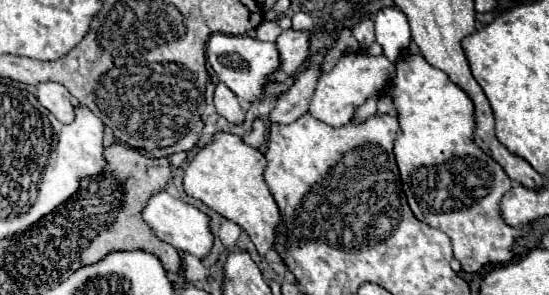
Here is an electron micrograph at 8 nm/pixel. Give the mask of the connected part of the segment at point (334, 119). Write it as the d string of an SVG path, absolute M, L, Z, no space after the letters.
M363 52L343 54L339 62L335 64L335 68L329 74L323 74L319 78L309 114L337 128L337 126L347 124L353 118L355 110L361 104L365 104L371 96L381 98L383 94L387 94L393 100L395 110L397 110L399 136L395 138L393 152L395 152L395 162L401 174L403 192L407 196L409 208L413 210L415 218L425 222L431 228L443 230L451 238L453 256L459 260L463 272L475 274L483 266L497 266L497 264L509 262L513 258L511 246L515 238L527 232L527 226L513 228L513 226L503 224L503 220L499 218L499 200L513 186L513 182L491 156L483 154L475 146L473 142L475 118L473 118L473 102L469 100L469 96L459 86L455 86L447 78L445 72L429 66L419 52L403 54L397 58L397 62L391 62L385 56L369 56Z

